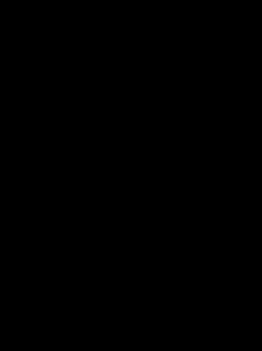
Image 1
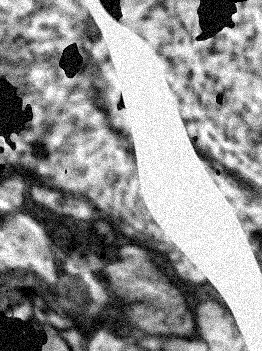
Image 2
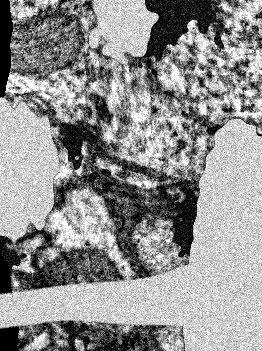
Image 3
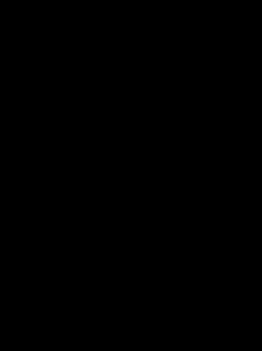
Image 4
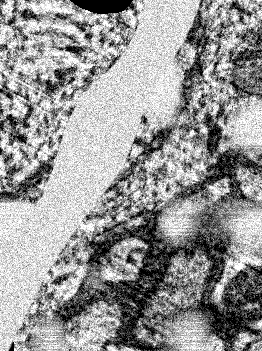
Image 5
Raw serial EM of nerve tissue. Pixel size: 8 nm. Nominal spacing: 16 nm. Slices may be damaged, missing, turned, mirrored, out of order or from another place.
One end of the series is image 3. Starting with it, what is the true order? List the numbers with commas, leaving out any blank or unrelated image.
3, 2, 5

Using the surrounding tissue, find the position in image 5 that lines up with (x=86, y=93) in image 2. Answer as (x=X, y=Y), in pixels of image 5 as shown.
(x=193, y=92)

